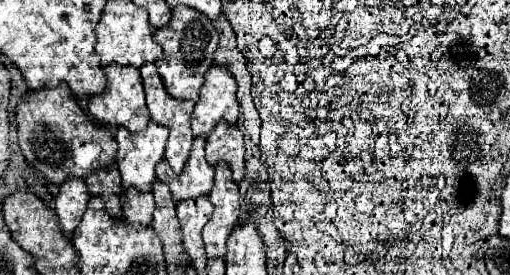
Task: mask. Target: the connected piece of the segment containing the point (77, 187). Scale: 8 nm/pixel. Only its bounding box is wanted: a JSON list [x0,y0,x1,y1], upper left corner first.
[55,176,91,234]

